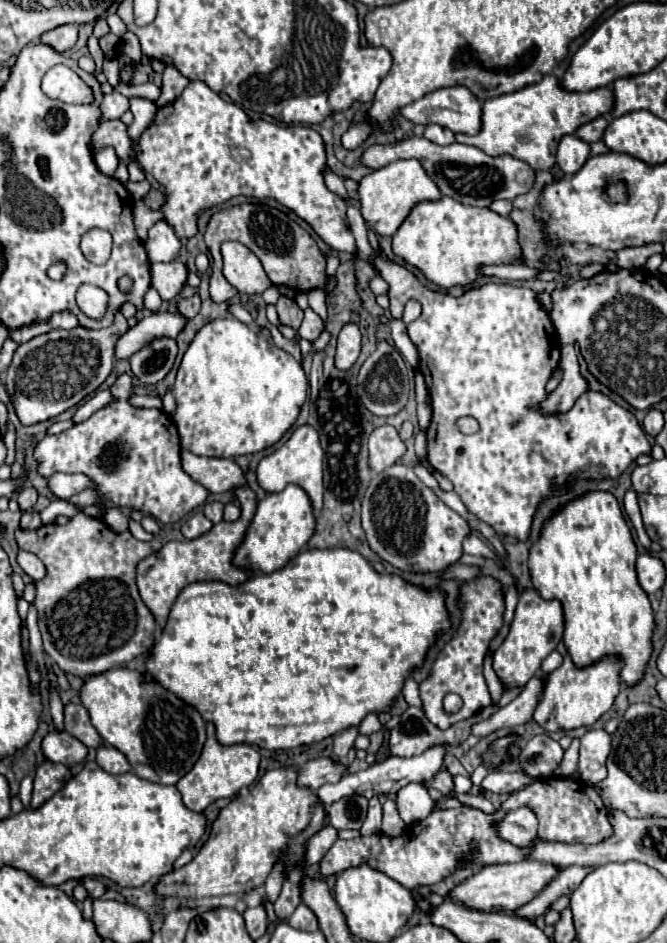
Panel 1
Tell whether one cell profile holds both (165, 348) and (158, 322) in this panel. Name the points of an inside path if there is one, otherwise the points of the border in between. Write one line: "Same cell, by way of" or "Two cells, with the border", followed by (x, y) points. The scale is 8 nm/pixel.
Two cells, with the border (129, 360), (134, 353), (143, 349), (146, 345), (150, 345), (156, 339), (163, 339), (164, 337), (175, 338)

